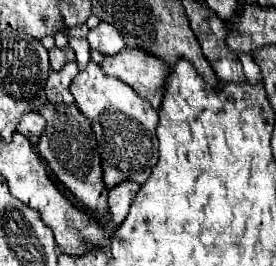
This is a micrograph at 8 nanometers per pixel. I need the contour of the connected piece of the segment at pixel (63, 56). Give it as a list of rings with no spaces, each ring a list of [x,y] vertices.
[[[67,46],[67,48],[53,48],[49,50],[49,60],[51,60],[51,68],[61,68],[63,64],[75,60],[75,52]]]

